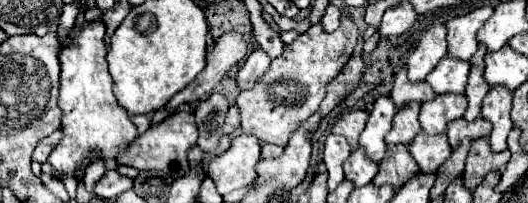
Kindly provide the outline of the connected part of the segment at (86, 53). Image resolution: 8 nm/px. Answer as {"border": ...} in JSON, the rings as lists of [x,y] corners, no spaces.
{"border":[[[102,20],[88,22],[76,36],[72,30],[66,40],[60,42],[60,98],[62,106],[62,140],[50,152],[48,162],[58,170],[72,170],[90,150],[100,150],[104,160],[116,160],[122,146],[128,146],[138,134],[128,112],[118,104],[112,86],[114,80],[108,74],[106,64],[106,26]]]}

